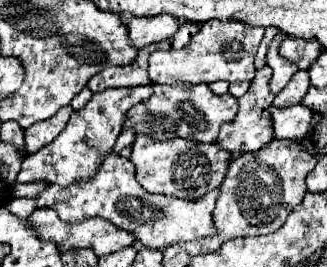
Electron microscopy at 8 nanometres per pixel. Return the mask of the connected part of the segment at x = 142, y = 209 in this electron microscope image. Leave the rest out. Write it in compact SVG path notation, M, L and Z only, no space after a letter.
M109 156L99 166L95 176L91 176L91 180L77 180L71 186L47 184L33 200L39 208L41 206L53 208L59 214L59 218L63 218L65 222L75 224L75 222L81 222L87 218L101 216L101 218L113 222L117 228L133 234L135 240L139 240L147 248L165 248L175 242L191 242L191 240L199 240L203 236L215 234L211 212L215 208L217 194L219 194L219 190L207 192L207 196L203 196L195 202L179 200L173 196L149 194L137 182L135 168L127 158Z

